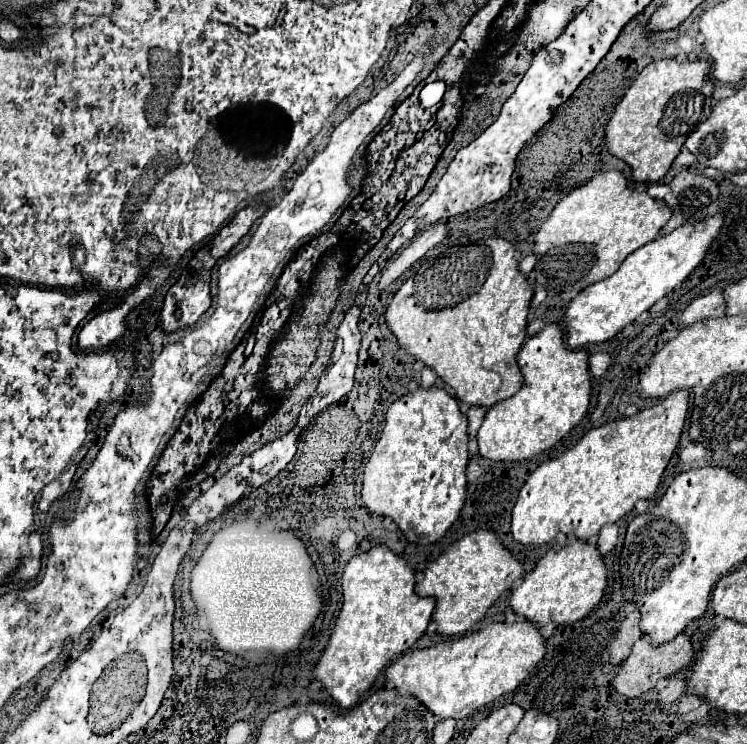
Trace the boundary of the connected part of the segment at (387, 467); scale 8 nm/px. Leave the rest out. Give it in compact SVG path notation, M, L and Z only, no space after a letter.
M418 386L414 392L408 392L404 396L400 396L386 412L386 426L382 430L382 436L380 440L376 442L376 448L364 468L364 482L362 482L362 502L364 506L372 512L372 514L382 514L382 516L390 516L394 518L394 522L400 526L400 530L404 534L410 536L410 530L420 536L422 544L428 544L428 542L438 542L446 530L456 522L456 518L460 516L462 508L464 508L464 502L466 502L466 466L468 466L468 418L462 414L460 410L460 402L446 392L446 388L442 386L432 386L432 388L422 388Z

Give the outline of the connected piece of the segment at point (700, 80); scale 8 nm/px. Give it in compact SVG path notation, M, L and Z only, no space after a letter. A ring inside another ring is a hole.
M664 58L658 62L648 64L636 82L628 88L620 104L614 108L614 114L606 126L606 146L610 154L622 158L632 166L632 178L636 182L660 182L664 174L670 170L674 158L678 156L682 144L686 142L688 134L700 126L706 116L712 112L712 92L714 80L710 78L710 62L708 60L682 60Z

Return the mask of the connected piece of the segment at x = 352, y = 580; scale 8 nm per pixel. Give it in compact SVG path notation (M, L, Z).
M384 544L352 556L346 564L342 576L344 606L328 646L314 668L314 678L324 684L342 708L358 704L360 694L374 684L382 668L402 656L426 632L436 608L436 598L420 598L416 594L414 574L416 572L410 562L404 556L394 554Z

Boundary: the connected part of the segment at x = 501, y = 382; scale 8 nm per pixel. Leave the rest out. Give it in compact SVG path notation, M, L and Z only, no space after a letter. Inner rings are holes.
M486 238L482 246L490 250L490 274L486 274L486 282L470 294L470 298L462 298L458 306L446 306L446 310L422 310L418 302L414 302L414 274L402 284L402 288L394 294L388 310L386 322L398 342L422 360L426 366L434 368L438 376L456 392L456 398L466 404L492 406L504 398L510 398L522 386L522 372L516 362L518 348L524 344L528 336L528 312L532 306L534 288L530 280L518 270L518 260L514 258L514 246L504 238Z

